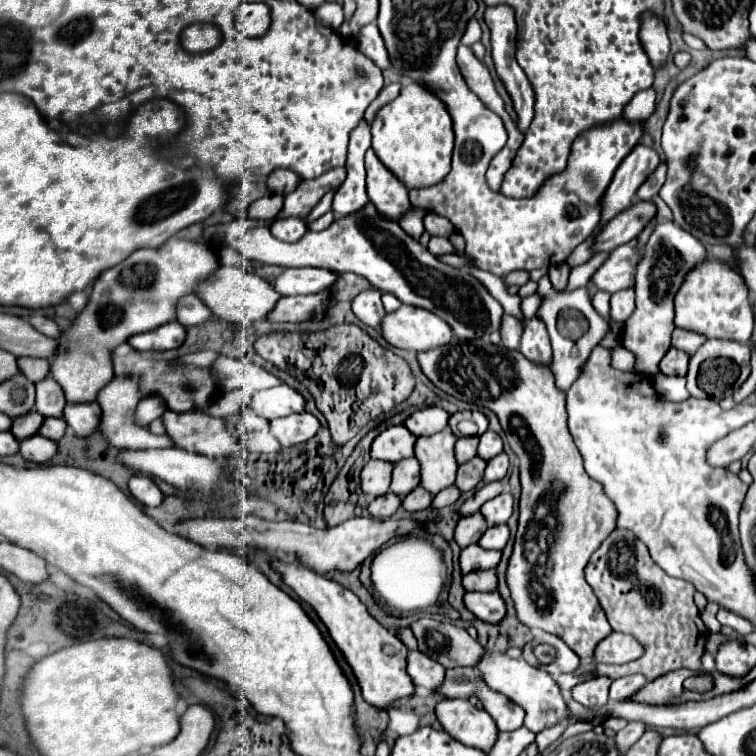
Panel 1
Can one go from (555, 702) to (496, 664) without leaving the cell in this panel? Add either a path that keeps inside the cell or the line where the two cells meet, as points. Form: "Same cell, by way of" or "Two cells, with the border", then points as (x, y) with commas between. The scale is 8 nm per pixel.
Same cell, by way of (522, 686)

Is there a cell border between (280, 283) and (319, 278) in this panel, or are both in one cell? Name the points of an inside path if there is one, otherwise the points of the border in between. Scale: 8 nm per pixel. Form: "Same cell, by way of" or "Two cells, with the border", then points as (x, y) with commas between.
Same cell, by way of (319, 282)

